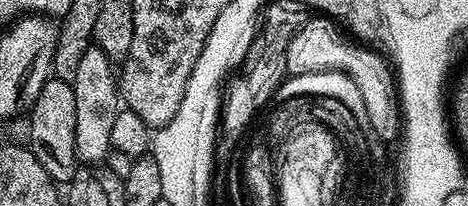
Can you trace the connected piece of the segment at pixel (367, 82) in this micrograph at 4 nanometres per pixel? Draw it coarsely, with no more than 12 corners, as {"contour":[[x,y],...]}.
{"contour":[[312,22],[286,51],[289,75],[348,74],[361,90],[372,134],[396,130],[384,62]]}

